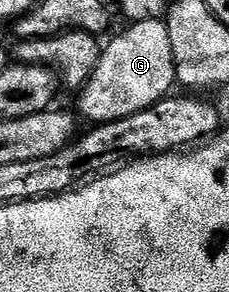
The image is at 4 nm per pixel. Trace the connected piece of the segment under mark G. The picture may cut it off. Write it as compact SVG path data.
M163 18L142 19L128 25L121 35L114 36L101 50L92 76L78 92L79 114L84 114L92 125L118 121L155 108L156 102L165 98L175 83L176 62L170 49L167 22Z

